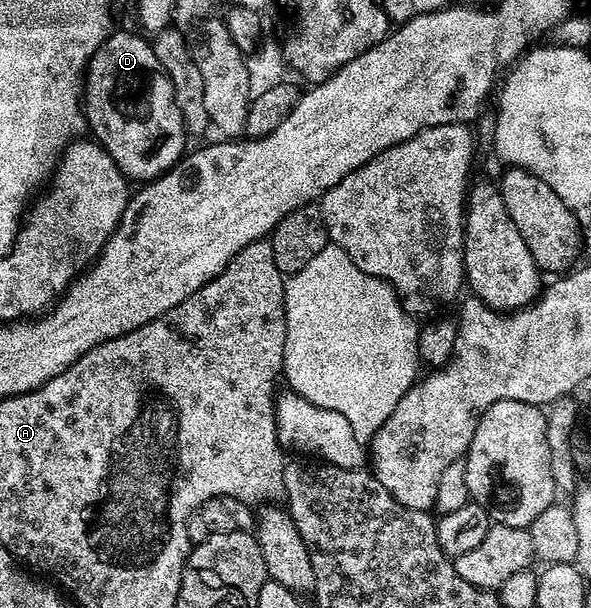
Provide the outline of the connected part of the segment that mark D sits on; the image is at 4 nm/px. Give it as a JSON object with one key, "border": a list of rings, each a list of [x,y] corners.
{"border":[[[111,31],[90,59],[82,90],[82,111],[87,129],[91,133],[94,131],[93,139],[109,153],[112,162],[116,162],[116,166],[130,182],[149,182],[157,176],[163,176],[182,159],[187,151],[186,140],[188,141],[180,106],[176,106],[174,101],[172,82],[160,66],[160,58],[156,58],[153,43],[145,35],[142,36],[137,36],[134,32]]]}

